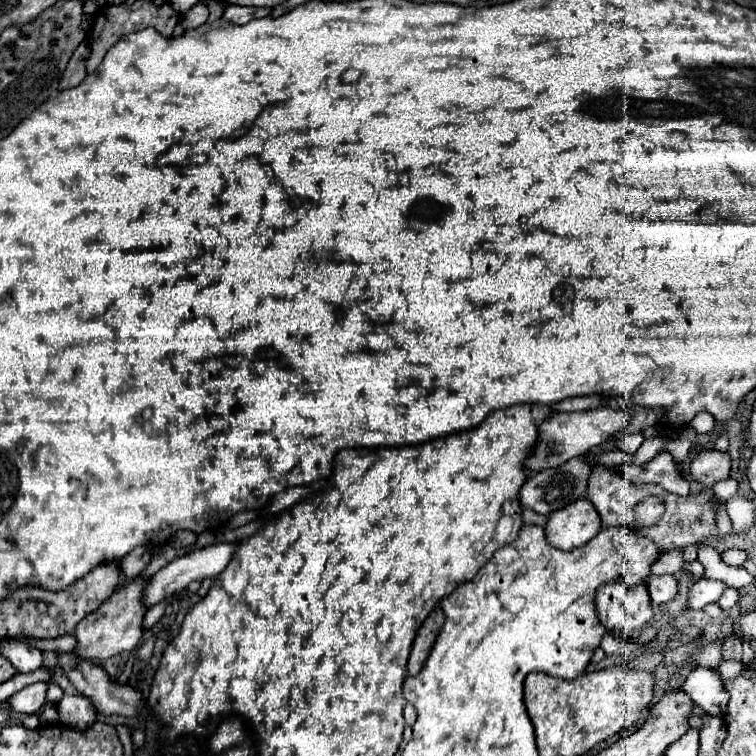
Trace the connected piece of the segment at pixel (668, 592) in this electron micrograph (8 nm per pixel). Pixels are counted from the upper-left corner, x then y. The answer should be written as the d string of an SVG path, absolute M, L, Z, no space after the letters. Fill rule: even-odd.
M671 574L665 576L651 576L647 582L647 590L653 604L663 604L675 598L677 594L677 580Z

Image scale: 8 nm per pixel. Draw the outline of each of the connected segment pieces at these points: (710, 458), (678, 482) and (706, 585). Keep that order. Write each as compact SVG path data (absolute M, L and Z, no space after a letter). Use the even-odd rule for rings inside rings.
M703 450L691 462L691 476L707 488L713 488L715 482L727 480L731 472L731 458L727 452Z
M661 452L653 460L649 460L647 464L641 464L641 466L623 464L623 466L615 466L609 470L623 472L623 478L629 480L631 484L651 482L651 484L663 486L669 492L675 492L677 496L689 495L689 482L685 478L681 478L681 474L677 474L675 460L669 452Z
M699 578L691 588L687 596L687 606L693 610L701 610L703 606L717 602L719 596L723 594L727 586L719 580L709 580L709 578Z

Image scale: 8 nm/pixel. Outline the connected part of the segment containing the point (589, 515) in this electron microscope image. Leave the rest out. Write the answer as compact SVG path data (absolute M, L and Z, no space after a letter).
M577 500L547 516L545 538L553 548L573 550L587 544L601 530L601 518L589 500Z

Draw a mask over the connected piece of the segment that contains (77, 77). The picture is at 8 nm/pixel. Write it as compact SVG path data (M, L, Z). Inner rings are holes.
M83 42L83 44L75 50L73 58L69 60L69 66L67 66L67 70L65 70L63 78L61 78L61 86L59 86L59 90L73 88L73 86L77 86L77 84L83 82L83 78L87 76L85 62L87 62L89 56L91 56L91 48L89 48L87 42Z

